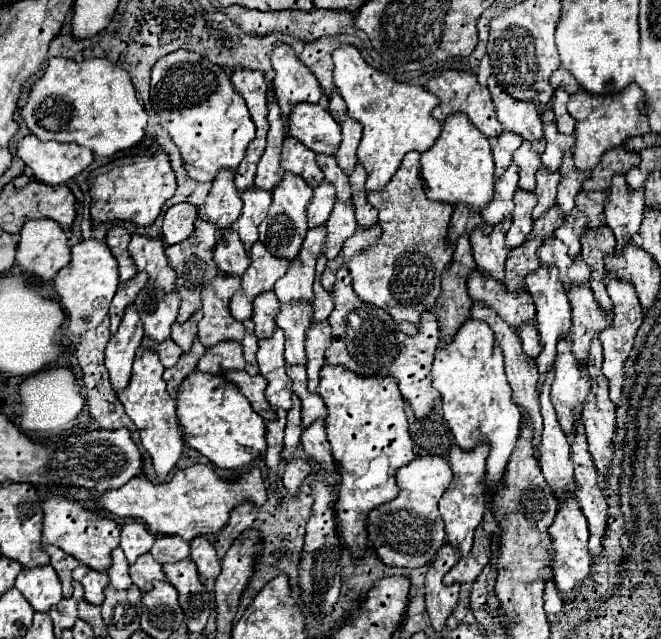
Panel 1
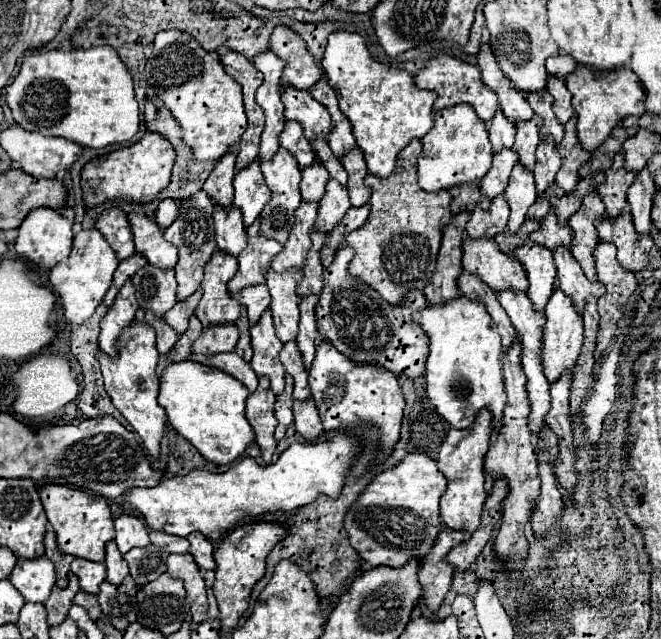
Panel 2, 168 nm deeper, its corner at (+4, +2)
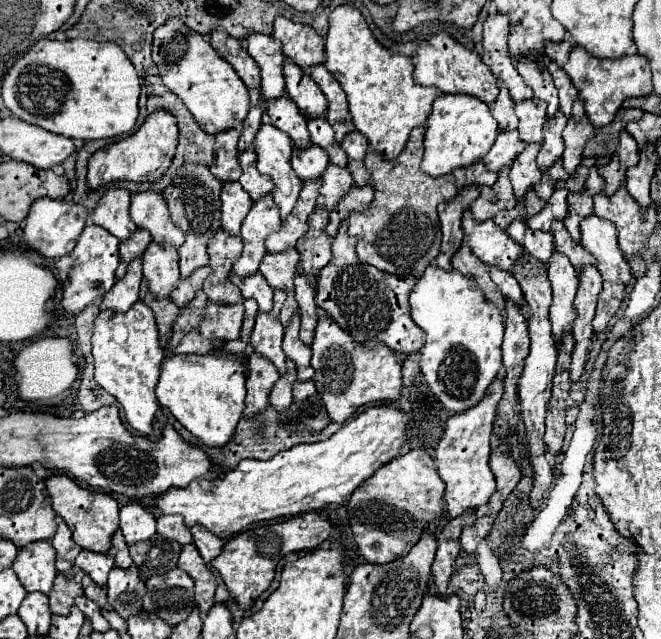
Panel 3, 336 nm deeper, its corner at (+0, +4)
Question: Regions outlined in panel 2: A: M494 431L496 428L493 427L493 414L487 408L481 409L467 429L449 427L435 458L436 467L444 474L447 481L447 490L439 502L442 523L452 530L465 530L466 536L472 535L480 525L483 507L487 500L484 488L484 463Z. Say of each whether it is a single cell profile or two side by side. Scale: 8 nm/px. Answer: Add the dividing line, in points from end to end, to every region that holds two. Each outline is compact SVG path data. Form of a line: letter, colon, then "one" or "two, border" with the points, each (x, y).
A: one

